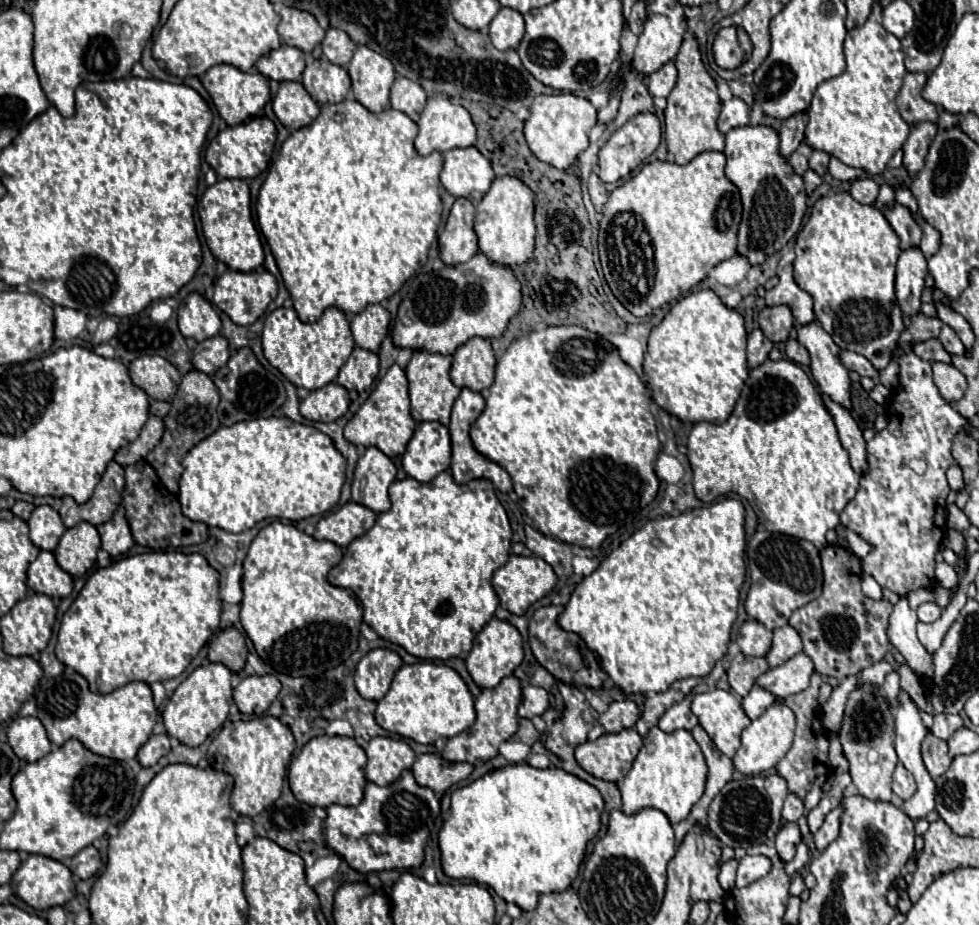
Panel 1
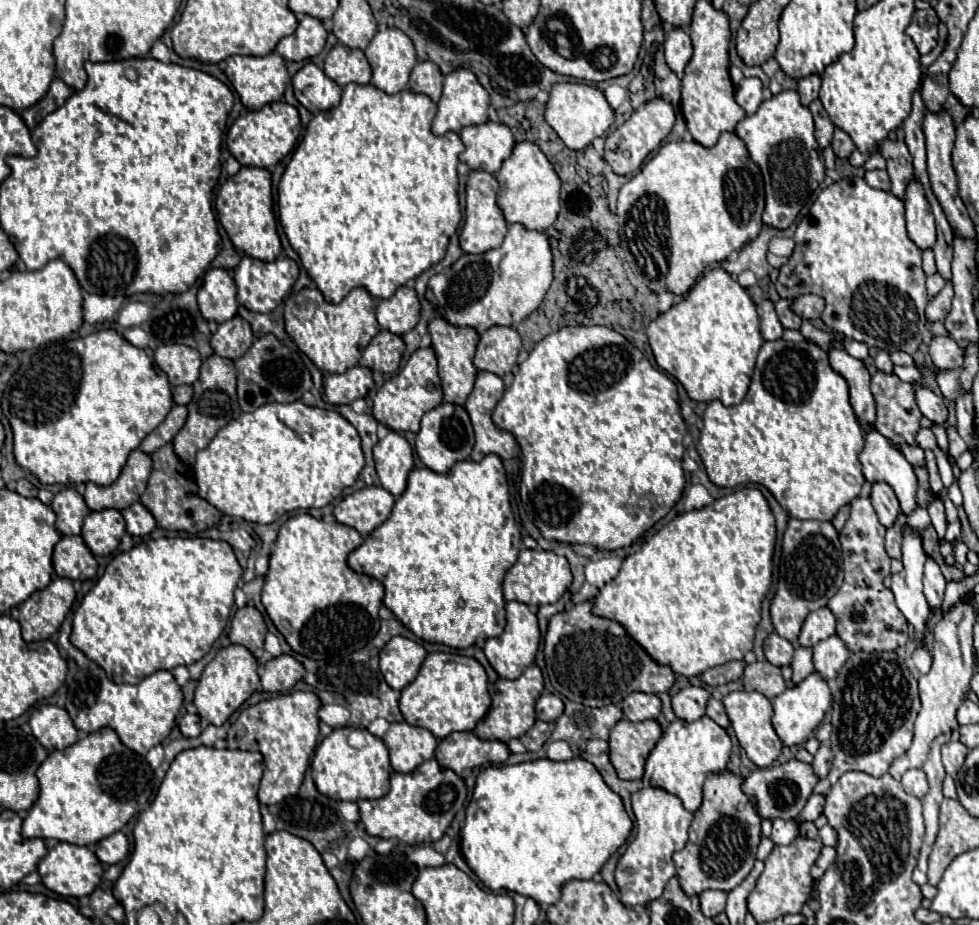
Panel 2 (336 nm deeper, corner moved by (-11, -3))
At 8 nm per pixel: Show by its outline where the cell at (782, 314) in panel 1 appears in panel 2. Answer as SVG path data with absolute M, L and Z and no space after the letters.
M803 294L799 296L795 302L793 302L793 312L799 314L801 318L807 318L807 320L815 320L821 316L823 308L825 308L825 300L821 296L815 296L815 294Z

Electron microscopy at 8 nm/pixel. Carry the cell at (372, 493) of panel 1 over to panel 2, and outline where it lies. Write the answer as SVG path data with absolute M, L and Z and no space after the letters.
M391 430L373 448L373 458L381 486L389 490L393 496L399 496L405 490L407 474L413 468L411 444L399 432Z

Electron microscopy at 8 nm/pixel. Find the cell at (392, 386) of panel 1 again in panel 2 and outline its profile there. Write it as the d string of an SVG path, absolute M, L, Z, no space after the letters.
M431 346L419 348L411 354L405 368L381 386L373 402L373 416L395 432L417 432L421 416L427 410L439 406L441 402L443 402L443 390L441 390L441 378L437 374L435 350Z

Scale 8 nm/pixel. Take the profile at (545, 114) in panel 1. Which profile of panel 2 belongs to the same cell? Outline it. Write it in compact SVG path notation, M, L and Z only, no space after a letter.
M561 82L551 90L545 120L559 134L559 138L565 142L567 148L583 150L591 144L593 138L603 136L609 130L609 126L615 120L615 112L599 88L583 82Z

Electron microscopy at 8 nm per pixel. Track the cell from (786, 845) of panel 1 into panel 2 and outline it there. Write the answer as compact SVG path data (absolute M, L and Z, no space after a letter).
M813 794L813 796L807 800L803 812L799 814L799 820L801 820L801 822L813 822L813 820L823 812L823 806L825 806L825 796L823 796L823 794Z

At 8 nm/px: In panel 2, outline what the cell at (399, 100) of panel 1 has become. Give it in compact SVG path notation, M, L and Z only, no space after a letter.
M419 62L415 64L409 80L409 88L419 94L427 94L433 102L439 100L443 90L443 74L437 64L433 62Z

